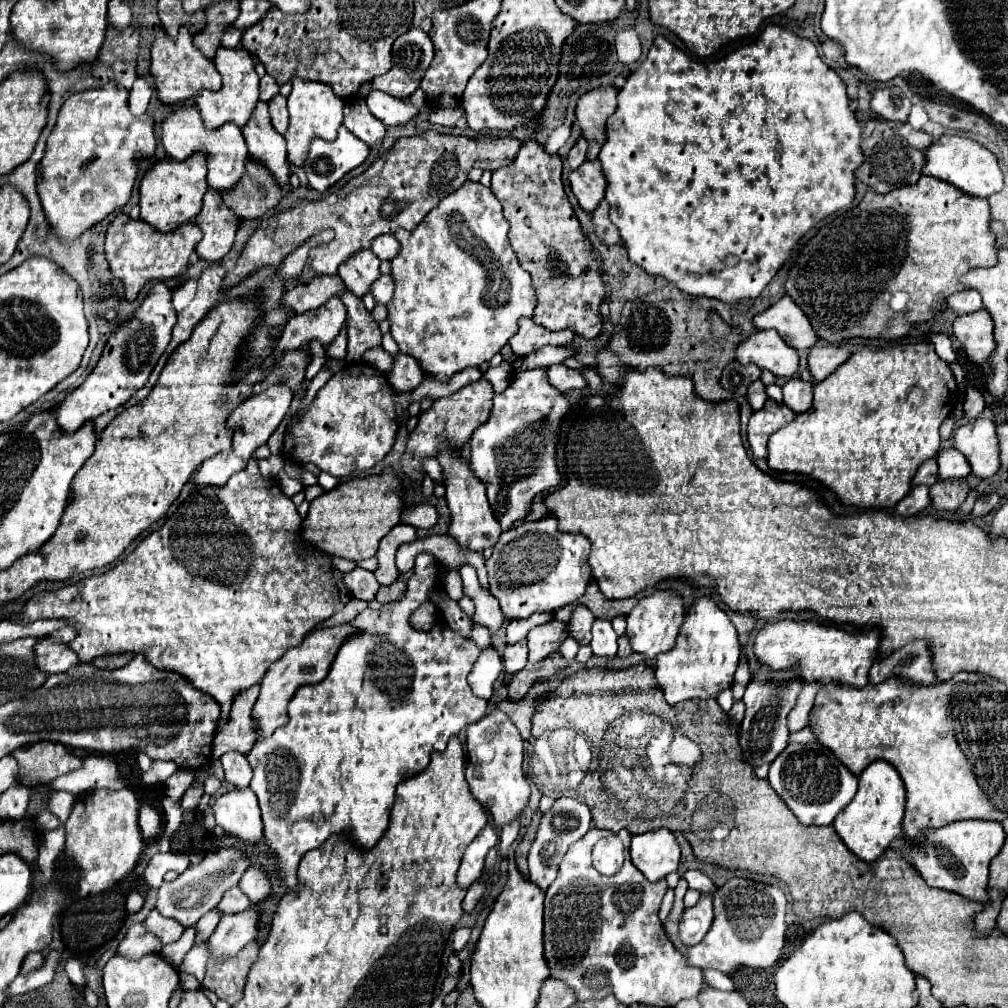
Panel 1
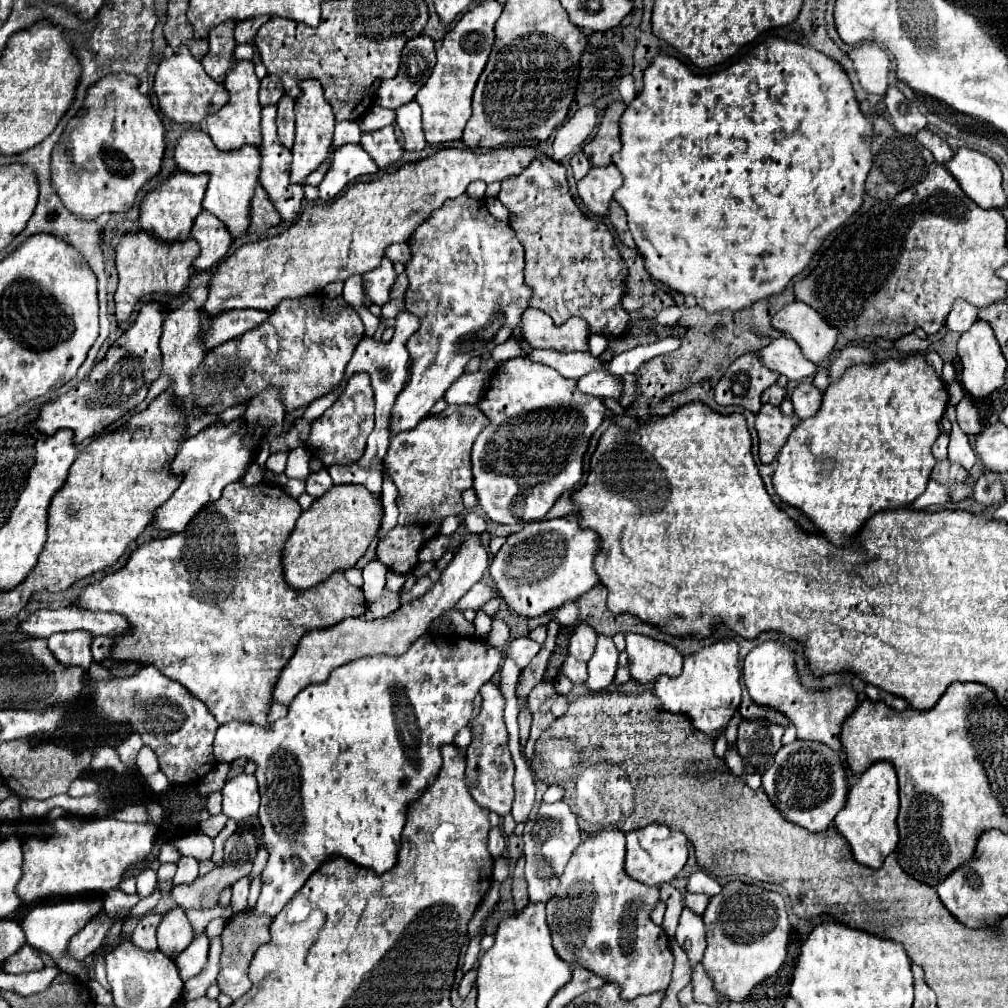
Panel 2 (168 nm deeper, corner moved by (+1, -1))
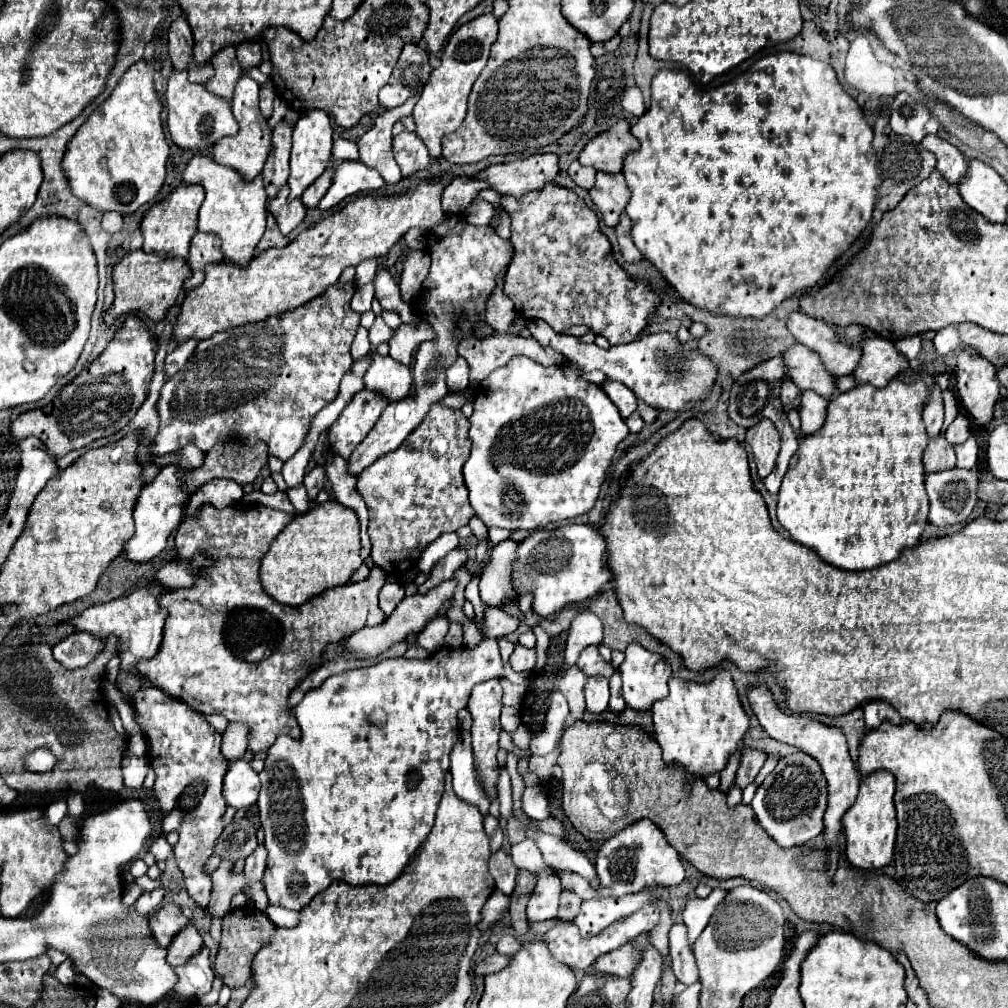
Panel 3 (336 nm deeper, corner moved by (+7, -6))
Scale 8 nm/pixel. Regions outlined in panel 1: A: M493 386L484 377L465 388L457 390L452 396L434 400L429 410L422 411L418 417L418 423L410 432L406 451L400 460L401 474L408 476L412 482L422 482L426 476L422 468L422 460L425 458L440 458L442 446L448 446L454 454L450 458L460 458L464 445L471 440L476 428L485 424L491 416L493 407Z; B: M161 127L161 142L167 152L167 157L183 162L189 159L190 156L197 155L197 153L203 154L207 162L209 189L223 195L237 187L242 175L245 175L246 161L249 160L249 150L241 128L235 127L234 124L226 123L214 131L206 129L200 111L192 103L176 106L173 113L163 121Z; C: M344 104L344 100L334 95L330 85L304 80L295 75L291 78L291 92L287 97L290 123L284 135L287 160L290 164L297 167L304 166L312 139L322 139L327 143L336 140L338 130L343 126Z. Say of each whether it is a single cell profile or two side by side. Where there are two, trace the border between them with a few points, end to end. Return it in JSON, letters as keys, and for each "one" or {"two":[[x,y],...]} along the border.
{"A":"one","B":"one","C":"one"}

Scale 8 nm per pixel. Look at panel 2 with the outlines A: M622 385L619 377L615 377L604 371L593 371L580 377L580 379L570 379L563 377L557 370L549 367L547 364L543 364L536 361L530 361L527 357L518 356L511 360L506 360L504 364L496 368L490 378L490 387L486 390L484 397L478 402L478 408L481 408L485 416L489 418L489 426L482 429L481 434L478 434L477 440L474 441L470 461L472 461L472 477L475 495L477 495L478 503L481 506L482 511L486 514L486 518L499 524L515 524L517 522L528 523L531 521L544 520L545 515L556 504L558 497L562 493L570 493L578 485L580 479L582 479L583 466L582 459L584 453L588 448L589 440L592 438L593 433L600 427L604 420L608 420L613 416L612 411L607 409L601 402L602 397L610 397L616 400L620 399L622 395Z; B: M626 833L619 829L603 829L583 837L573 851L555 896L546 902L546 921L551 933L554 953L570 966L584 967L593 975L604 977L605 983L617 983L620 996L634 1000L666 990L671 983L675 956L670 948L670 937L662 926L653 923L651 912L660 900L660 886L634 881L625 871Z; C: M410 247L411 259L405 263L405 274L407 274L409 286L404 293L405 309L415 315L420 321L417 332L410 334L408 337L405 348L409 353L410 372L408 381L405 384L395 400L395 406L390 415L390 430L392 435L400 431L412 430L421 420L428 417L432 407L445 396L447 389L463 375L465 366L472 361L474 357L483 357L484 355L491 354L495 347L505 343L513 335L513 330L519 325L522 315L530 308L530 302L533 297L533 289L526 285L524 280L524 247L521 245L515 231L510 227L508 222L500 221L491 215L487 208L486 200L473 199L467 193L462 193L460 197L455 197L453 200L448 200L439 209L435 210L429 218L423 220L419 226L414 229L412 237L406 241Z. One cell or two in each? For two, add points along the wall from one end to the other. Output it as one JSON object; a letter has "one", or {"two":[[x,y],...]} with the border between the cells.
{"A":{"two":[[576,380],[575,386],[578,390],[600,398]]},"B":"one","C":"one"}

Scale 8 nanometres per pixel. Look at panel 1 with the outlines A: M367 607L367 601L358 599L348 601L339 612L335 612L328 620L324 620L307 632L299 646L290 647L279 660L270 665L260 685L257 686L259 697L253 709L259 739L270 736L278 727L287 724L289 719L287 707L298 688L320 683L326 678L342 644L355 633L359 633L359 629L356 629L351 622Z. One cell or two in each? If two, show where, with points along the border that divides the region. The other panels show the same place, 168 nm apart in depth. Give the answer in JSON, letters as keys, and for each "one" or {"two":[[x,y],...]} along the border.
{"A":{"two":[[350,623],[345,622],[317,627]]}}

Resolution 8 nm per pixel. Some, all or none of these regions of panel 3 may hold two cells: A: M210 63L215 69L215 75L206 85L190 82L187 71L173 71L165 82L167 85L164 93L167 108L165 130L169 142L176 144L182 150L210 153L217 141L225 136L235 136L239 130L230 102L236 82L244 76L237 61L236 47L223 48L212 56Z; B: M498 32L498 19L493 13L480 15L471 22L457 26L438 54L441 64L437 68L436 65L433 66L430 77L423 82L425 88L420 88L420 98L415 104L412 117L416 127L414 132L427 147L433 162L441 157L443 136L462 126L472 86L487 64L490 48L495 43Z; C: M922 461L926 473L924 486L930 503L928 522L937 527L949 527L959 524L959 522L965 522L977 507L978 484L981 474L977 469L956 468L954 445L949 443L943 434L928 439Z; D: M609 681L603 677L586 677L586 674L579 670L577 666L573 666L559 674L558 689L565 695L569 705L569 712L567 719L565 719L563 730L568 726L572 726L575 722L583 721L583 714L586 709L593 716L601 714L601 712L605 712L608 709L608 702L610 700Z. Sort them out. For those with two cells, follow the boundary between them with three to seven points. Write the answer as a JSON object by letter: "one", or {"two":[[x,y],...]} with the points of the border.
{"A":{"two":[[206,85],[212,93],[229,101]]},"B":"one","C":{"two":[[955,468],[951,466],[926,474]]},"D":{"two":[[586,677],[583,691],[586,708]]}}

